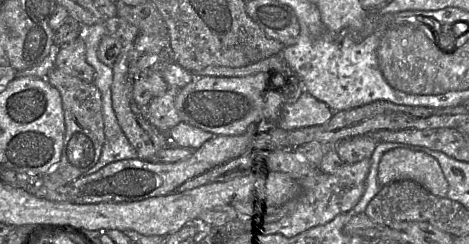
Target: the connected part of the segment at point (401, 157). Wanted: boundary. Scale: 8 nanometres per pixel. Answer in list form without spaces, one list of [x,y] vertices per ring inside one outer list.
[[[397,148],[383,155],[379,164],[379,183],[384,186],[411,180],[431,194],[447,198],[448,182],[439,162],[431,155],[406,148]]]

